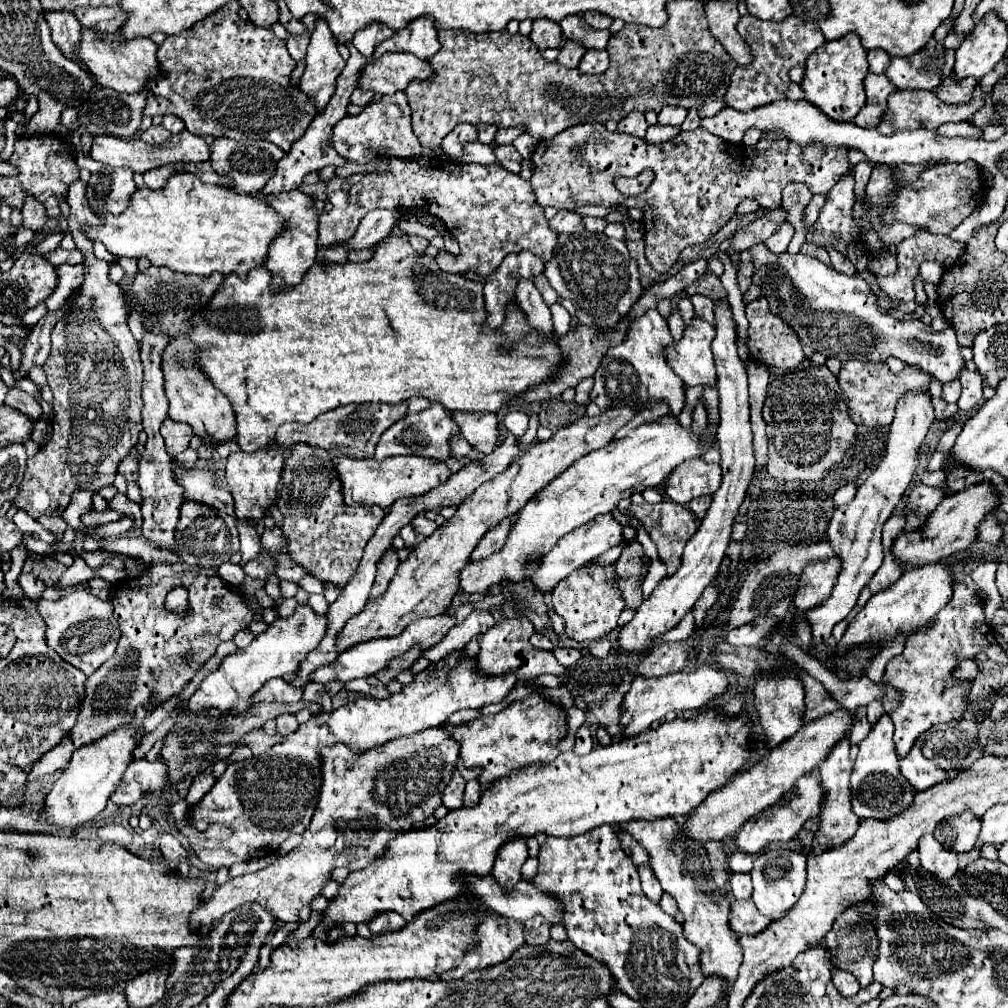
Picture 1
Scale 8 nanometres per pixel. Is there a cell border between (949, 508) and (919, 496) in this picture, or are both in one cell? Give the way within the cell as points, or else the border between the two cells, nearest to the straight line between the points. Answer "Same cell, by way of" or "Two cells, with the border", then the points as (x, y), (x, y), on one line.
Two cells, with the border (903, 530), (907, 532), (912, 532), (921, 528), (921, 526), (926, 522), (927, 516), (929, 516), (929, 514), (943, 501), (943, 498), (947, 495)

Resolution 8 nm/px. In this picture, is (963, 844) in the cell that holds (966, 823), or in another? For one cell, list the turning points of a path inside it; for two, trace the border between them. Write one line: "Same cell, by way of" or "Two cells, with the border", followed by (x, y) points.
Same cell, by way of (963, 834)

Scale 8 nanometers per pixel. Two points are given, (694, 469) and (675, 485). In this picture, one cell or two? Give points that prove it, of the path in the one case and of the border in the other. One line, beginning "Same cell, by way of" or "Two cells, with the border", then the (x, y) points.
Same cell, by way of (675, 478)

